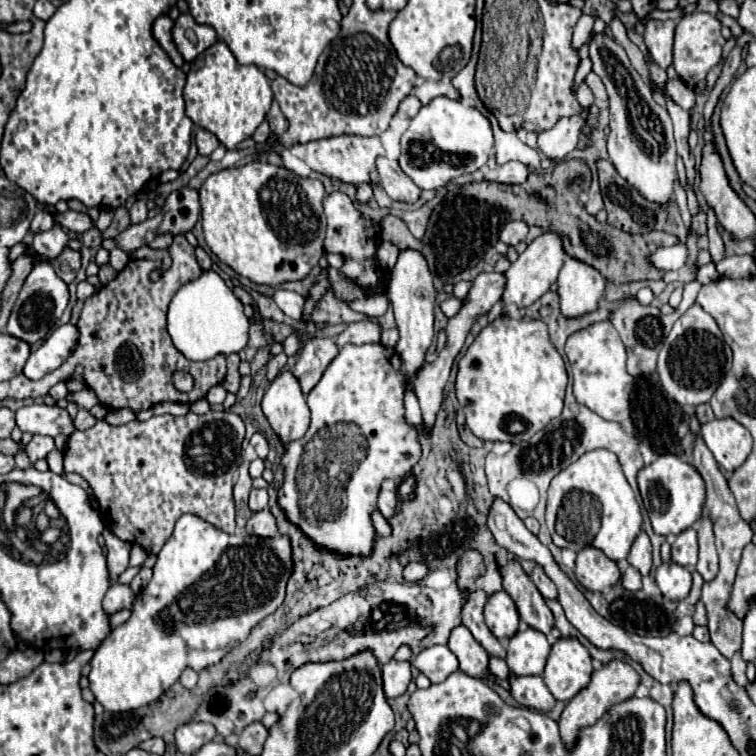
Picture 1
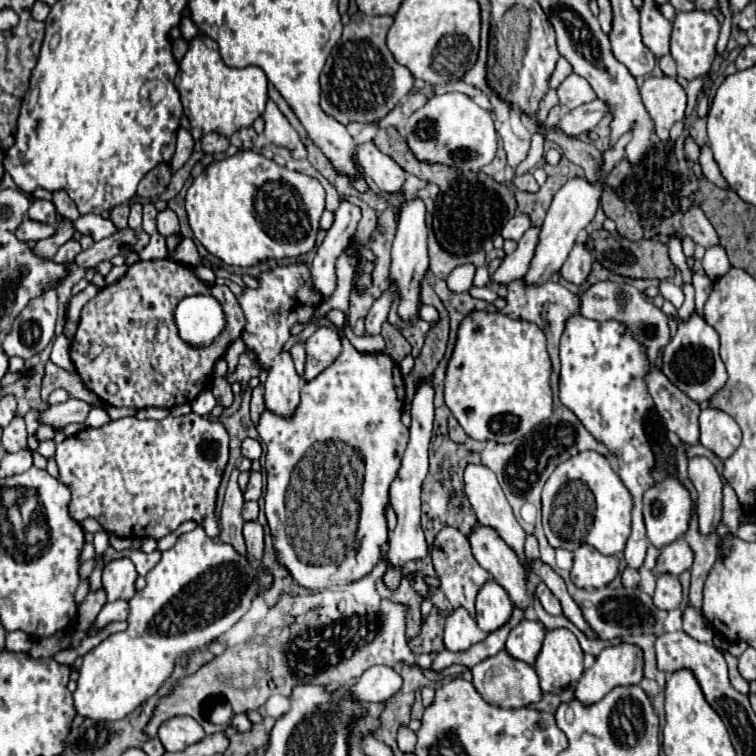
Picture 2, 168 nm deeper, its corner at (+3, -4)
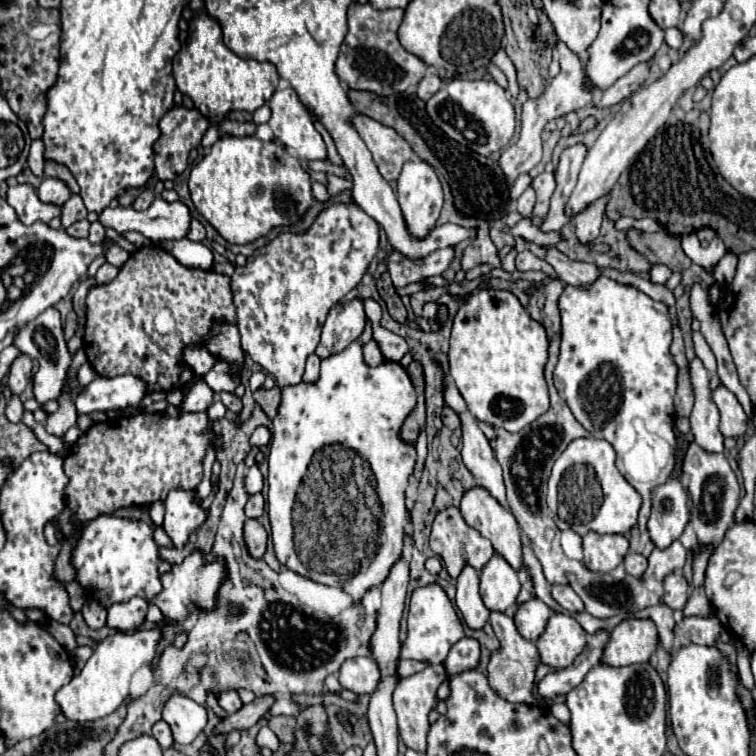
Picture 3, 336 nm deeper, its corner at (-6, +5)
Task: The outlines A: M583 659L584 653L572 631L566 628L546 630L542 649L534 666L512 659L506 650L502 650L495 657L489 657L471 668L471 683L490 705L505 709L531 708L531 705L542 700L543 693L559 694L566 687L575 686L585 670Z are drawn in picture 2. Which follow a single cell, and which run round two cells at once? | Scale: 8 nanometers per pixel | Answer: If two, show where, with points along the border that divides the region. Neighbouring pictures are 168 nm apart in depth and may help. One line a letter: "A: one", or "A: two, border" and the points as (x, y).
A: two, border (534, 665), (539, 686), (543, 692)

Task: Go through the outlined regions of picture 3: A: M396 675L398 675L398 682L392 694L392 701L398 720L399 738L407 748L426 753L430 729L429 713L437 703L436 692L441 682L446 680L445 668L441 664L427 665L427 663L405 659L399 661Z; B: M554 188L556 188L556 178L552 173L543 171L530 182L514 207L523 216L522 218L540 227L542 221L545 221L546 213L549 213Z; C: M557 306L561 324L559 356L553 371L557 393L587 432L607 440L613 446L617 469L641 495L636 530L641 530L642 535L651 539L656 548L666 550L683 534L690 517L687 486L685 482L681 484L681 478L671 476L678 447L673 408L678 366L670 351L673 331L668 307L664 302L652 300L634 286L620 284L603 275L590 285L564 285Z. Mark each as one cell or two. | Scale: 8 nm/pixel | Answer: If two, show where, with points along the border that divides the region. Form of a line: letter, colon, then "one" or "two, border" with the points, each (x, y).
A: two, border (427, 665), (420, 671), (398, 679)
B: two, border (531, 184), (535, 192), (535, 201), (528, 219)
C: two, border (671, 476), (650, 491), (651, 505), (645, 526), (646, 535)

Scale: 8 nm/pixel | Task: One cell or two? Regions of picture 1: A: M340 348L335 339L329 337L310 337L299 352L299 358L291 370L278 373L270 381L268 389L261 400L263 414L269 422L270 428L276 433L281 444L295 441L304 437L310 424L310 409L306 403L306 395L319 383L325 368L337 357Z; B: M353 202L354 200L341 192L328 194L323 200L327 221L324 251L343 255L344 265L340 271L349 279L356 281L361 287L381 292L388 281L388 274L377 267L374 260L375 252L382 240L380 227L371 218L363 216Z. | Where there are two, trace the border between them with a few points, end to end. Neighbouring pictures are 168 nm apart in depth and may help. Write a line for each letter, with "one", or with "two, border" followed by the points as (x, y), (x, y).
A: two, border (292, 371), (292, 374), (298, 380), (301, 392), (305, 396)
B: one

